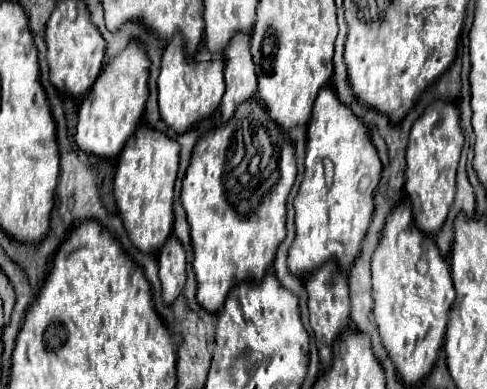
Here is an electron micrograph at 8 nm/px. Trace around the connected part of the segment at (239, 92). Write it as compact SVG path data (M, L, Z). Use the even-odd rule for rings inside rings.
M235 36L233 44L225 50L225 96L221 102L221 118L227 122L235 108L255 96L257 74L249 52L249 36Z

